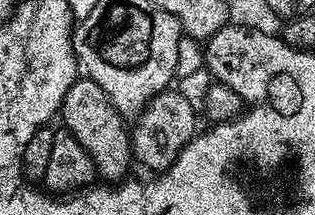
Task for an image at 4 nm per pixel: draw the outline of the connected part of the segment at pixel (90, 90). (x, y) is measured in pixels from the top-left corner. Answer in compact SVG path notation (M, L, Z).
M85 76L75 77L62 101L61 118L61 125L70 130L72 136L80 140L88 156L92 156L94 169L99 179L114 184L129 175L126 173L129 172L130 166L132 167L132 155L128 122L112 104L104 88L100 88L100 84L96 84L91 78Z

